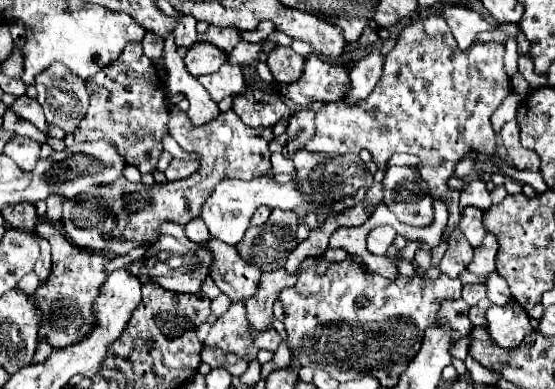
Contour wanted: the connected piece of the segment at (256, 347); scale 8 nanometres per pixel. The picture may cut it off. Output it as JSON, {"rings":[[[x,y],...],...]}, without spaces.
{"rings":[[[232,303],[230,309],[220,319],[216,319],[204,345],[208,345],[210,349],[222,349],[226,353],[234,353],[240,359],[250,363],[252,359],[256,359],[260,349],[276,351],[280,341],[282,337],[274,329],[264,331],[264,335],[258,335],[256,339],[252,339],[248,335],[244,303]]]}

